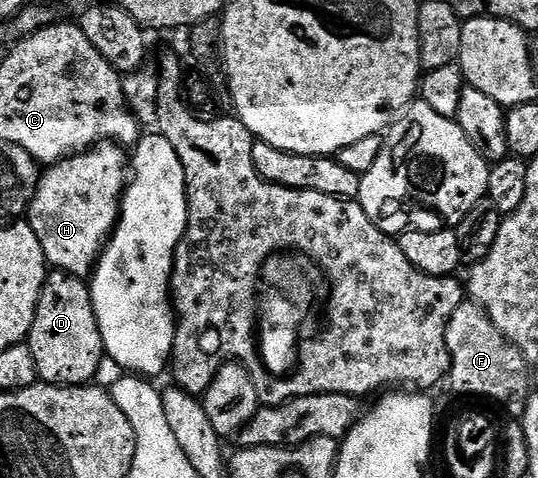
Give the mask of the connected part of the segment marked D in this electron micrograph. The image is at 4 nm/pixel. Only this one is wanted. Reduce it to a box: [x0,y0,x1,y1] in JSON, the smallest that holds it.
[25,272,105,386]

